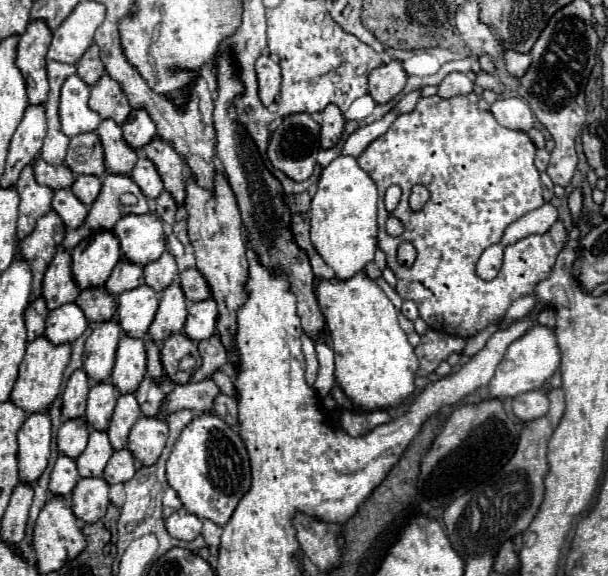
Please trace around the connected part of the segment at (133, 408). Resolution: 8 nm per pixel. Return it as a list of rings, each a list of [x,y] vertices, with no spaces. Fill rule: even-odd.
[[[121,394],[117,398],[117,406],[111,418],[111,424],[107,428],[111,446],[115,450],[121,450],[127,446],[127,438],[129,432],[133,428],[133,424],[141,418],[141,410],[139,410],[139,402],[135,398],[135,394]]]

